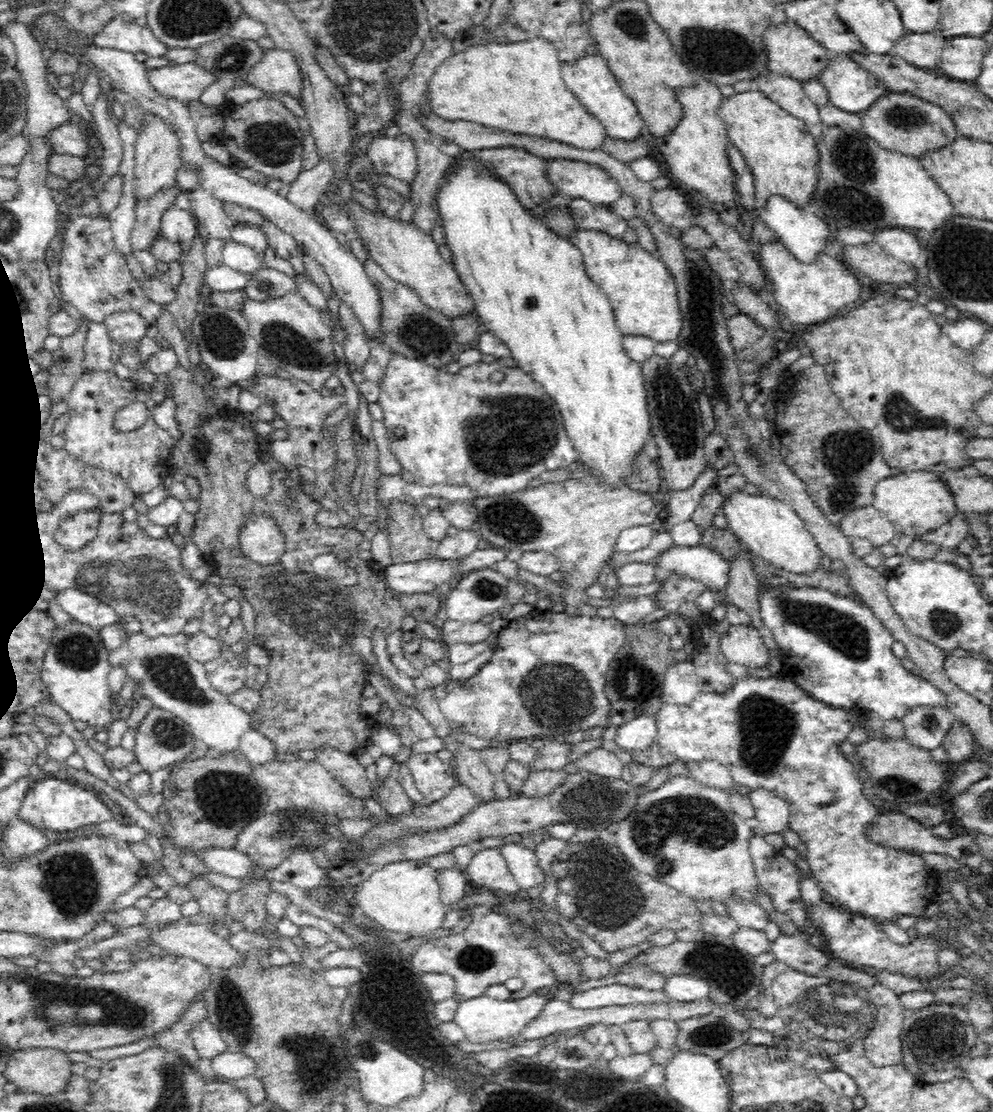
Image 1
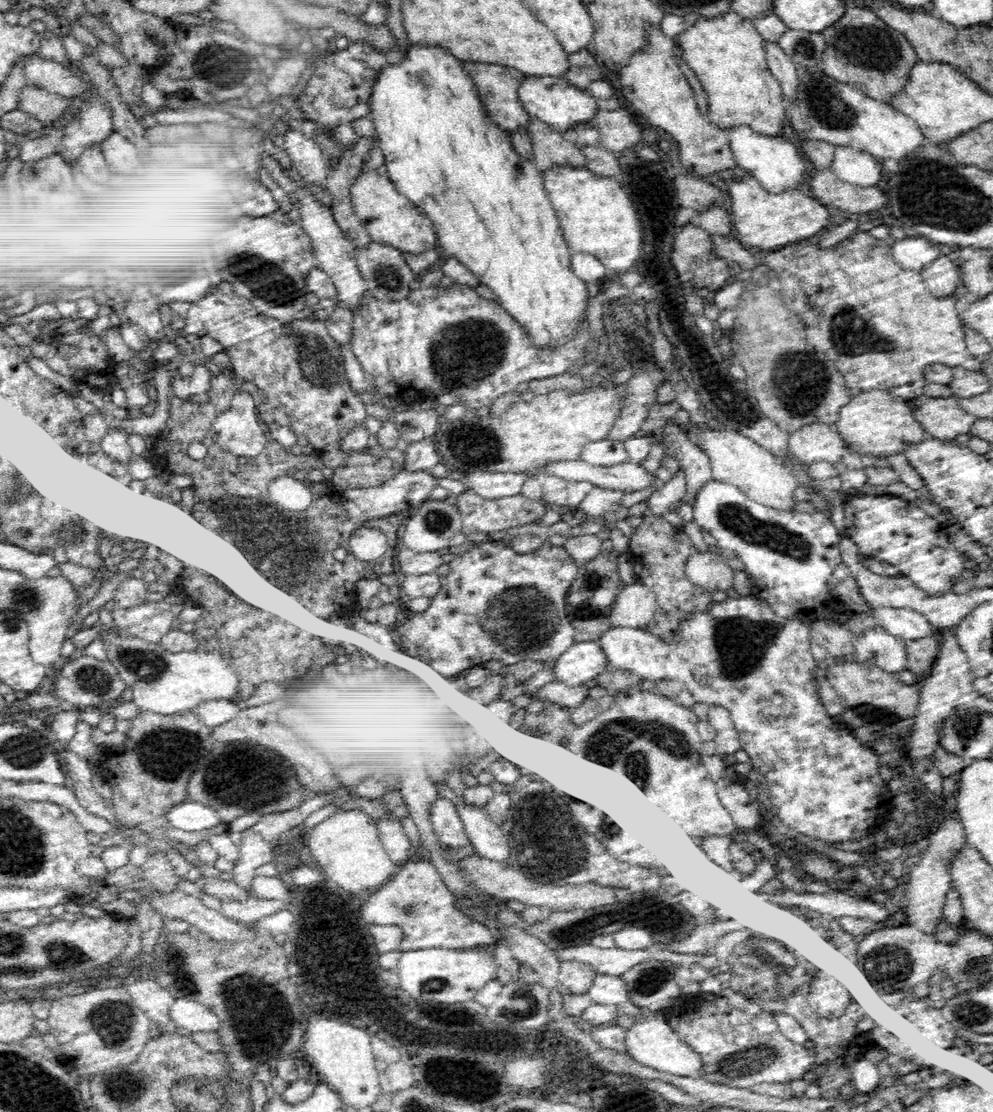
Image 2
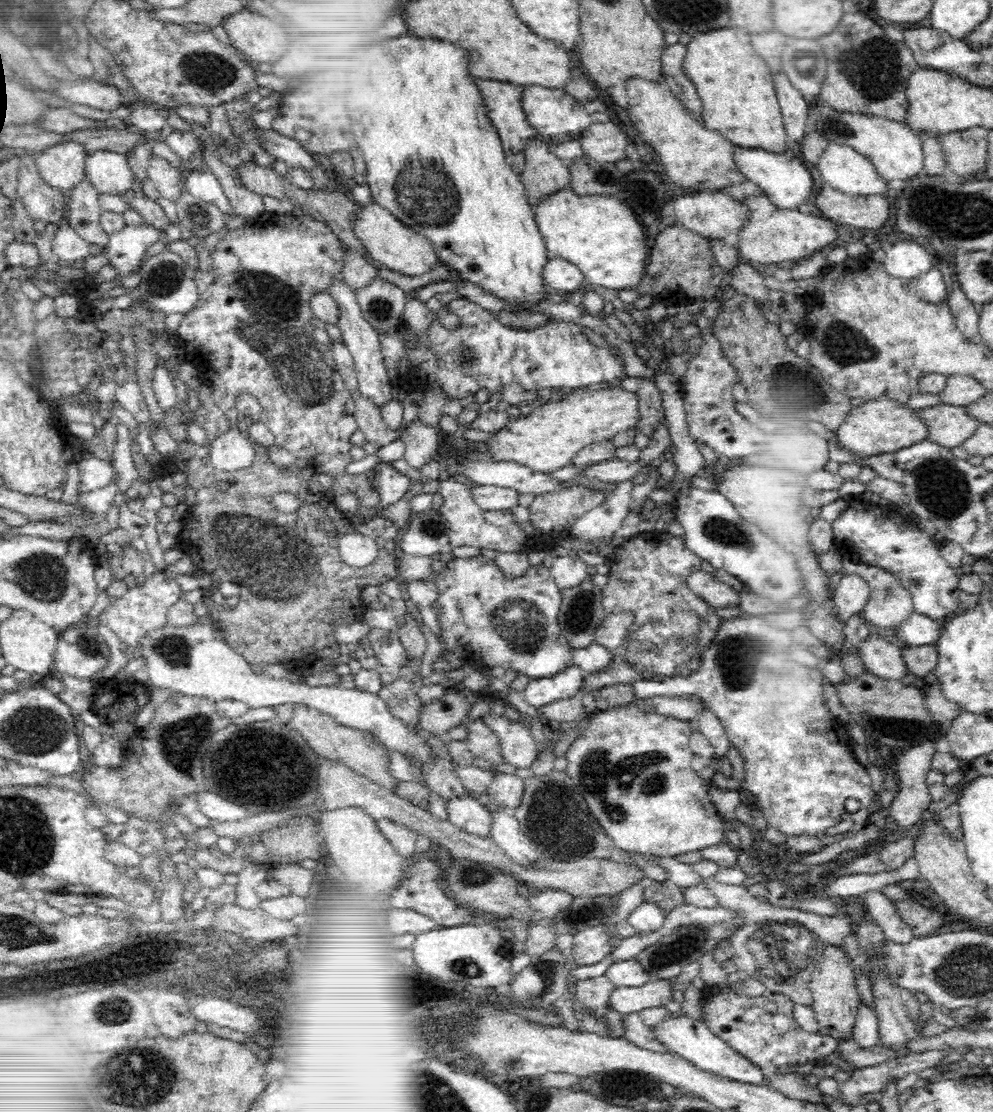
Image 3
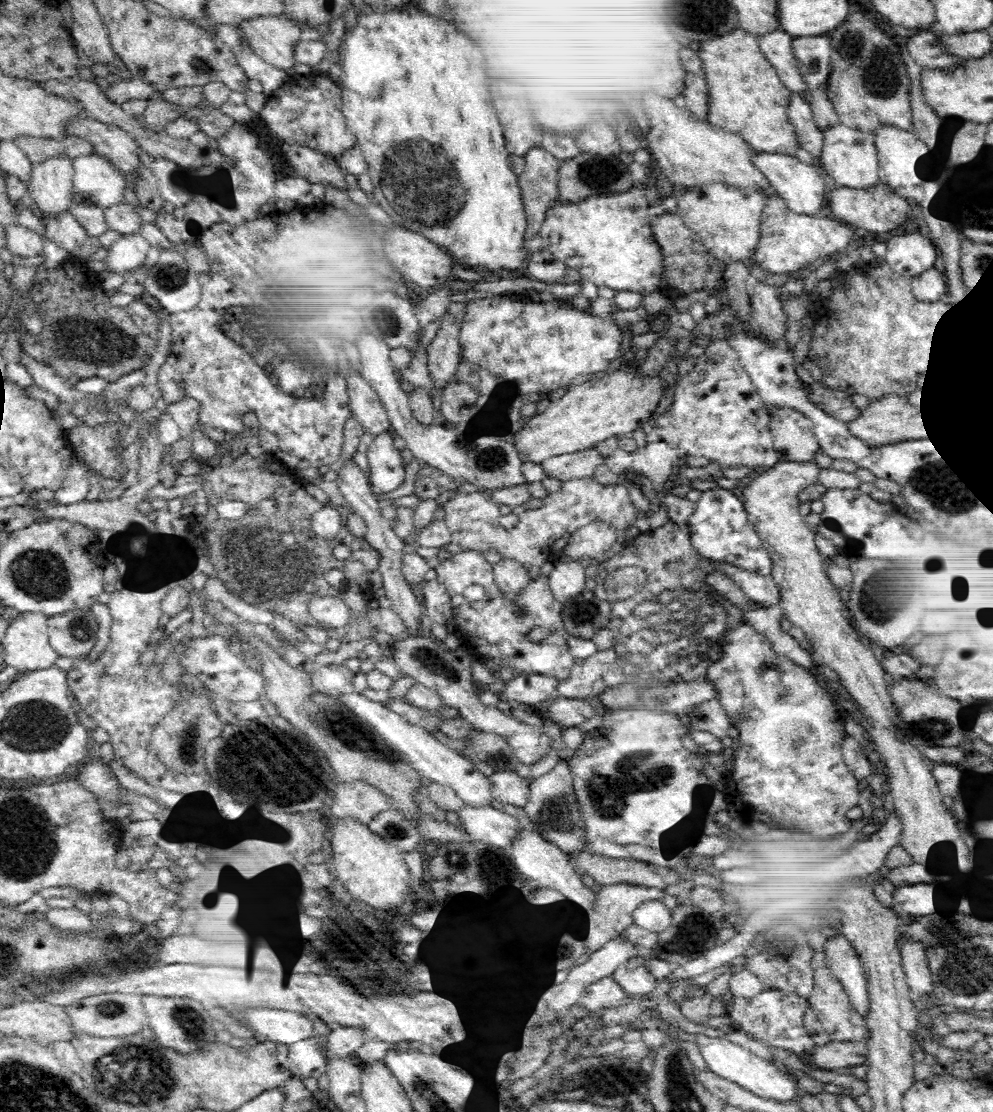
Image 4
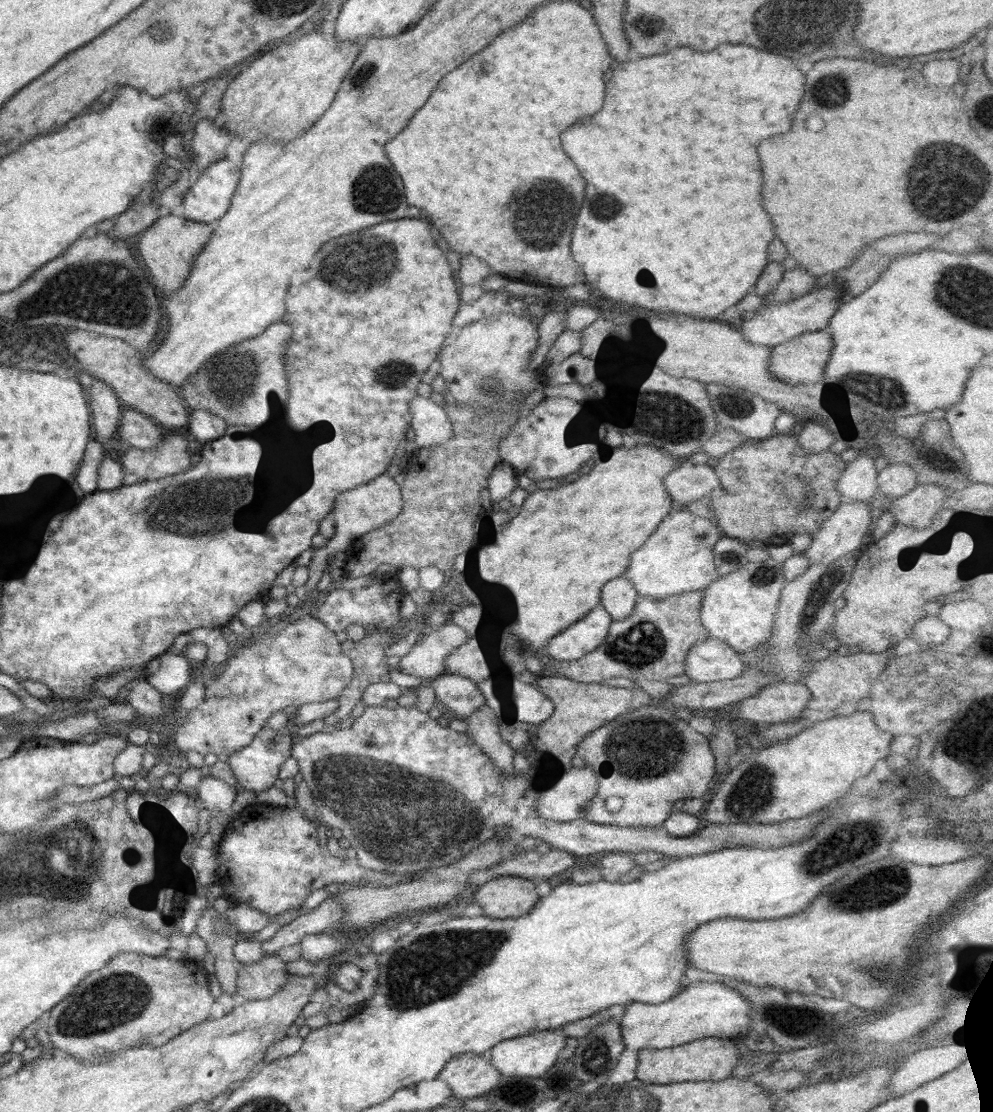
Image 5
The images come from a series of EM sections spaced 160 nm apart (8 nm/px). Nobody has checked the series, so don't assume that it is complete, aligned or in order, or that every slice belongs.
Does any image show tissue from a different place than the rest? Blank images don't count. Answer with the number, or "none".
5

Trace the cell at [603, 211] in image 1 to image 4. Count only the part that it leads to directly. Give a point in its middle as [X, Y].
[539, 184]

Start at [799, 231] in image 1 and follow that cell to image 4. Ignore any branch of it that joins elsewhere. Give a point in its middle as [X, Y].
[799, 184]

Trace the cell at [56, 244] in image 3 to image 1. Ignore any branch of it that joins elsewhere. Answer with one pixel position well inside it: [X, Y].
[126, 328]

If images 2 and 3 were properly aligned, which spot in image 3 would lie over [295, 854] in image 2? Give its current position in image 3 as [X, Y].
[301, 845]

